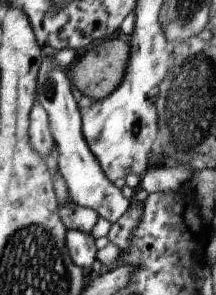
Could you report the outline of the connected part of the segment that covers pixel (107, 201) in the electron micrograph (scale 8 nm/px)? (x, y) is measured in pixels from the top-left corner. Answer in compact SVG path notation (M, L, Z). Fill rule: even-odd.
M52 56L42 59L39 66L35 102L40 104L47 114L49 131L58 152L56 168L65 180L70 202L92 209L98 217L112 224L127 211L129 200L124 198L120 189L104 176L88 145L84 142L77 102L70 93L73 87L68 78L68 68L54 68L51 58Z

